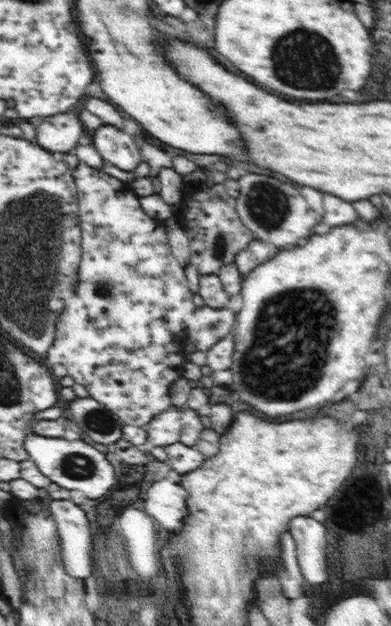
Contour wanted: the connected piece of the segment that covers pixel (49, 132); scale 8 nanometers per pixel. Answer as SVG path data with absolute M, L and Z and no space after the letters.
M55 114L37 126L37 144L49 152L71 152L83 136L83 124L75 114Z

